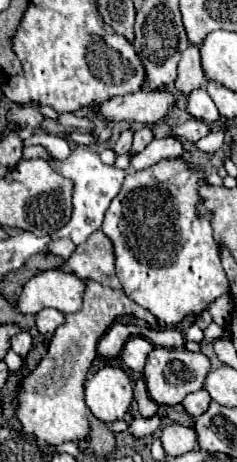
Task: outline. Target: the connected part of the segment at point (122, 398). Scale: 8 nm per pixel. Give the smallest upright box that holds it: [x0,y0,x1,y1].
[86,366,132,424]

